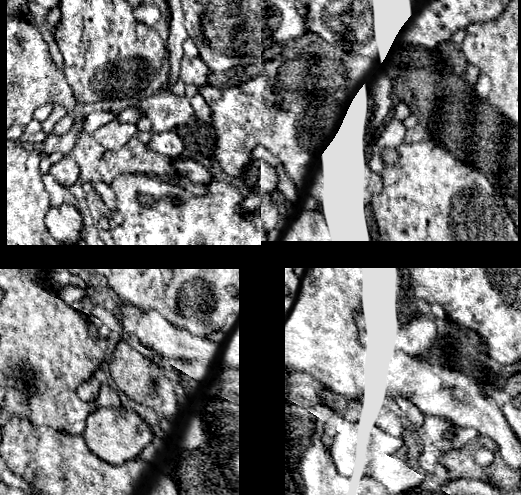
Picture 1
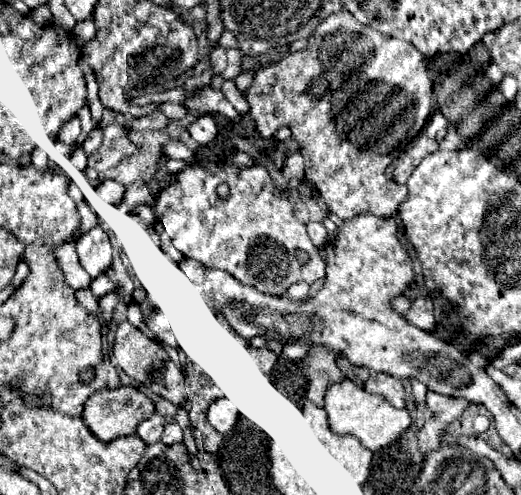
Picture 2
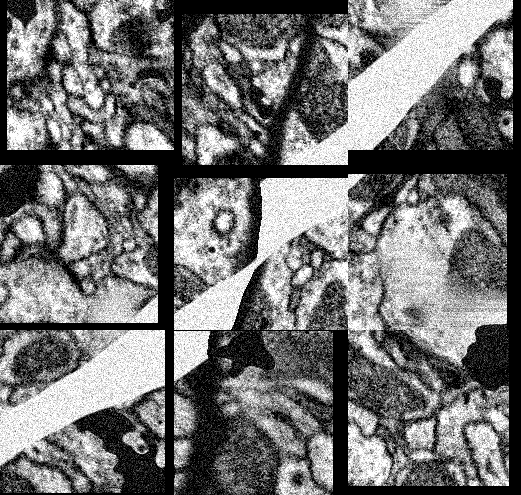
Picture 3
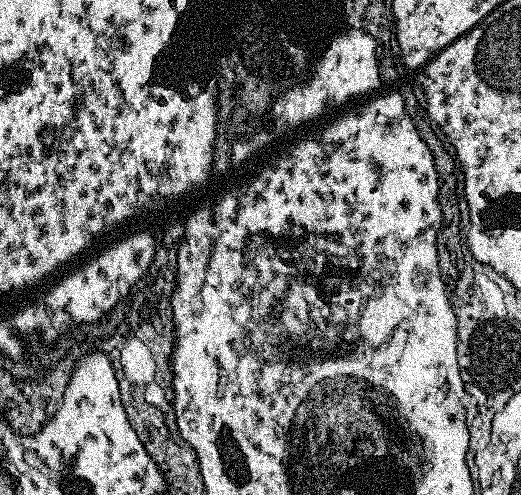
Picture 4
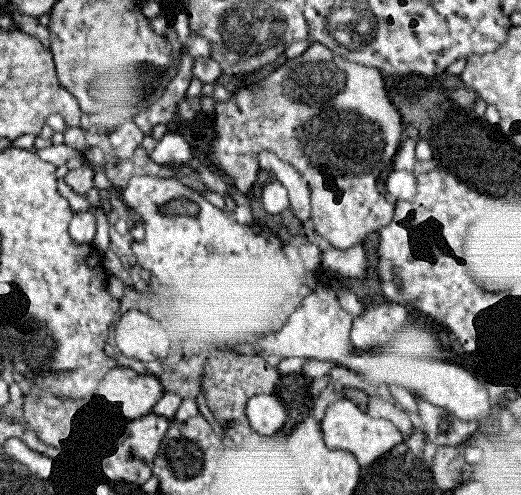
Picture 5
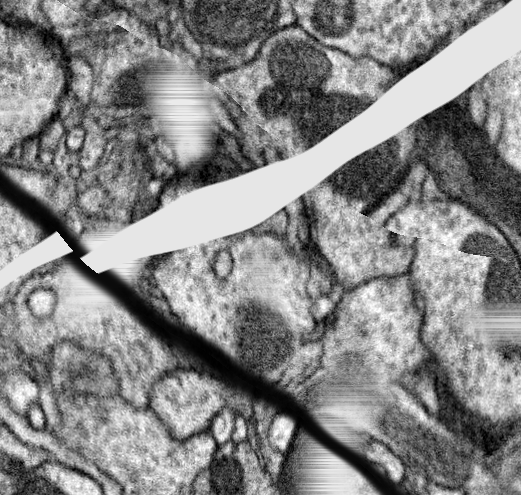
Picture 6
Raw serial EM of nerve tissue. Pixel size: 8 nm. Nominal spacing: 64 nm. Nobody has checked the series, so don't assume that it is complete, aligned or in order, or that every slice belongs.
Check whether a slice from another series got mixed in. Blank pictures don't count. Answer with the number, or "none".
4

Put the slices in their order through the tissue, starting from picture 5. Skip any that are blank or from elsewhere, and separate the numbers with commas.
5, 1, 2, 6, 3

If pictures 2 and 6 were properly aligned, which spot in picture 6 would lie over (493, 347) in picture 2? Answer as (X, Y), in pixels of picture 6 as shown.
(495, 432)

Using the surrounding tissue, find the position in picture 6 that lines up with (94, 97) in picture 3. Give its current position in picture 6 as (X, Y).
(93, 147)

